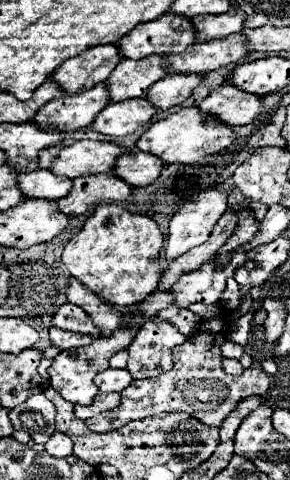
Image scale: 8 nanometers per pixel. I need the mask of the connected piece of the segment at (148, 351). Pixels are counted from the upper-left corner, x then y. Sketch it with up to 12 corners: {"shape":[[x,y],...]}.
{"shape":[[166,322],[142,324],[128,346],[132,378],[172,370],[184,336]]}

